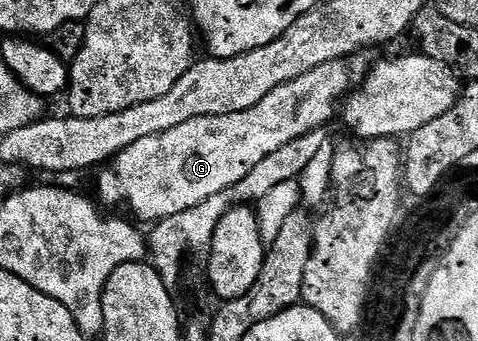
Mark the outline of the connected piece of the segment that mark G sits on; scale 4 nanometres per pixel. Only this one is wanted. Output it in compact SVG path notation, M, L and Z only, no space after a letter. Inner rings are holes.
M357 52L345 58L330 60L330 64L322 64L314 68L314 72L306 72L306 76L298 76L298 80L290 80L274 88L270 96L258 100L258 104L246 112L230 112L226 116L198 116L194 120L186 120L186 124L178 124L178 128L170 128L154 136L142 136L142 140L130 144L130 148L117 154L99 171L100 179L96 182L96 190L101 198L99 201L105 207L120 206L125 202L141 218L139 221L147 224L158 223L163 218L194 208L210 196L244 180L271 153L307 133L325 129L335 114L337 117L348 95L368 77L368 56L367 53Z

